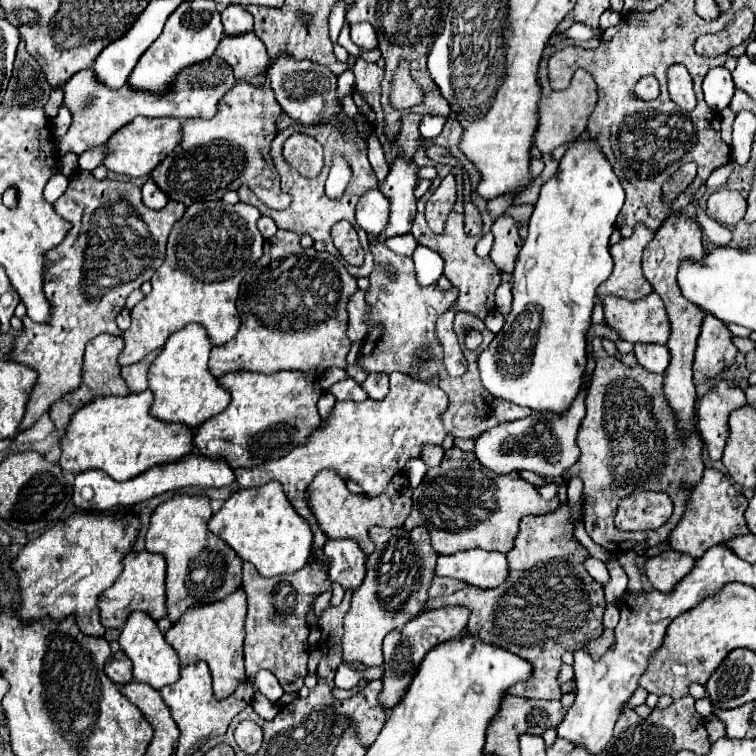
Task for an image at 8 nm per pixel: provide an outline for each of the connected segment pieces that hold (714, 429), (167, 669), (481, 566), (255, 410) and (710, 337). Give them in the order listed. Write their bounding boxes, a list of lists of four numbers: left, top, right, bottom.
[[698,381,746,461],[118,613,180,689],[436,549,508,589],[194,371,322,469],[692,315,736,385]]

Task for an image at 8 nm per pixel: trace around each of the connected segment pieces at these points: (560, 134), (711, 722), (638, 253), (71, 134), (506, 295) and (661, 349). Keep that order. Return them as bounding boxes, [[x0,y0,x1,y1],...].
[[534,59,596,155],[706,715,726,741],[598,223,654,301],[56,55,236,156],[496,281,512,317],[634,343,670,375]]

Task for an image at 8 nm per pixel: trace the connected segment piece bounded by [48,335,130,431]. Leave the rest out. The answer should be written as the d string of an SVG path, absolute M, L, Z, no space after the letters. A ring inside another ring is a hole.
M98 335L92 341L88 341L86 345L86 353L84 353L84 363L82 363L82 383L78 385L78 389L66 393L64 397L60 397L58 401L54 401L50 405L50 419L56 427L56 431L64 431L70 415L84 407L88 401L94 401L96 397L104 397L104 395L128 395L128 387L124 383L124 379L120 377L120 365L118 365L118 355L124 349L124 339L122 337L114 337L114 335Z

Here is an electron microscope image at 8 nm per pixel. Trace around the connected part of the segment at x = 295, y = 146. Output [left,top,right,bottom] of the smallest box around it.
[282,137,324,177]

